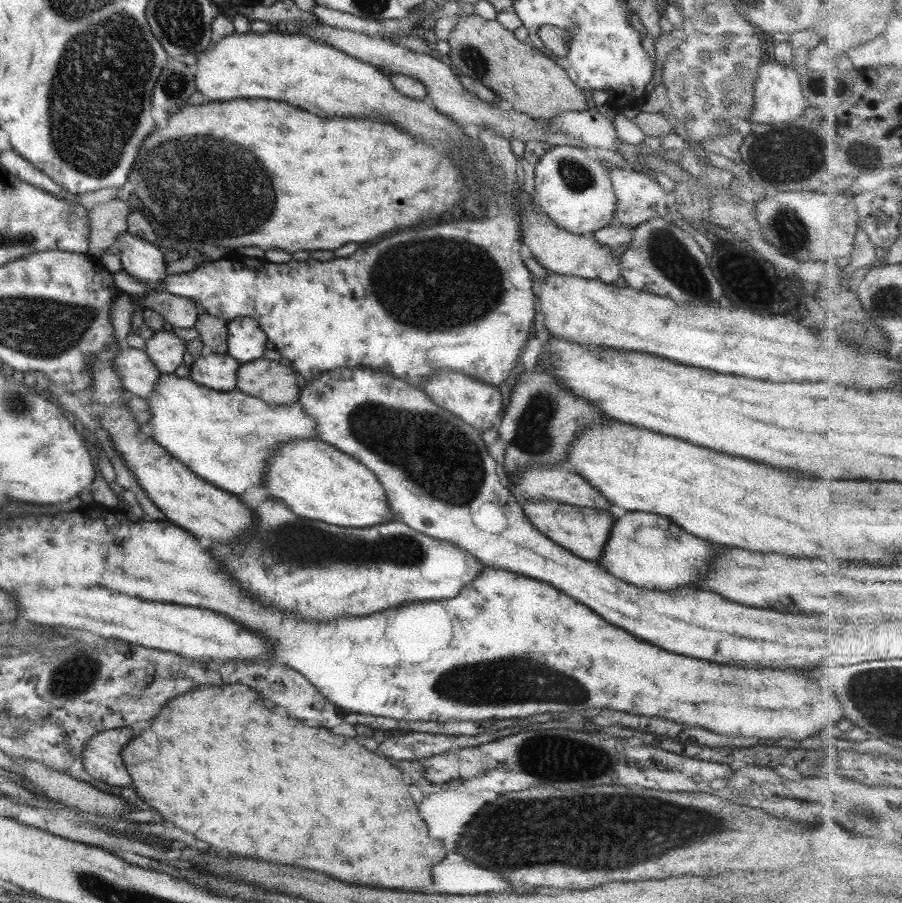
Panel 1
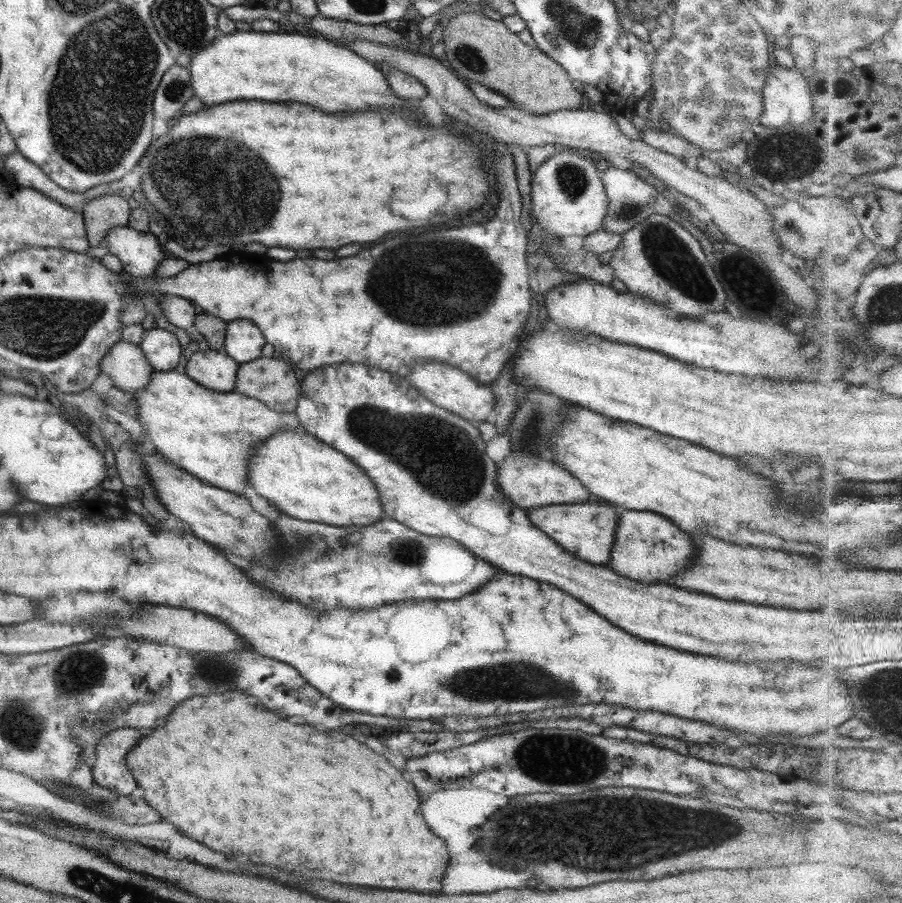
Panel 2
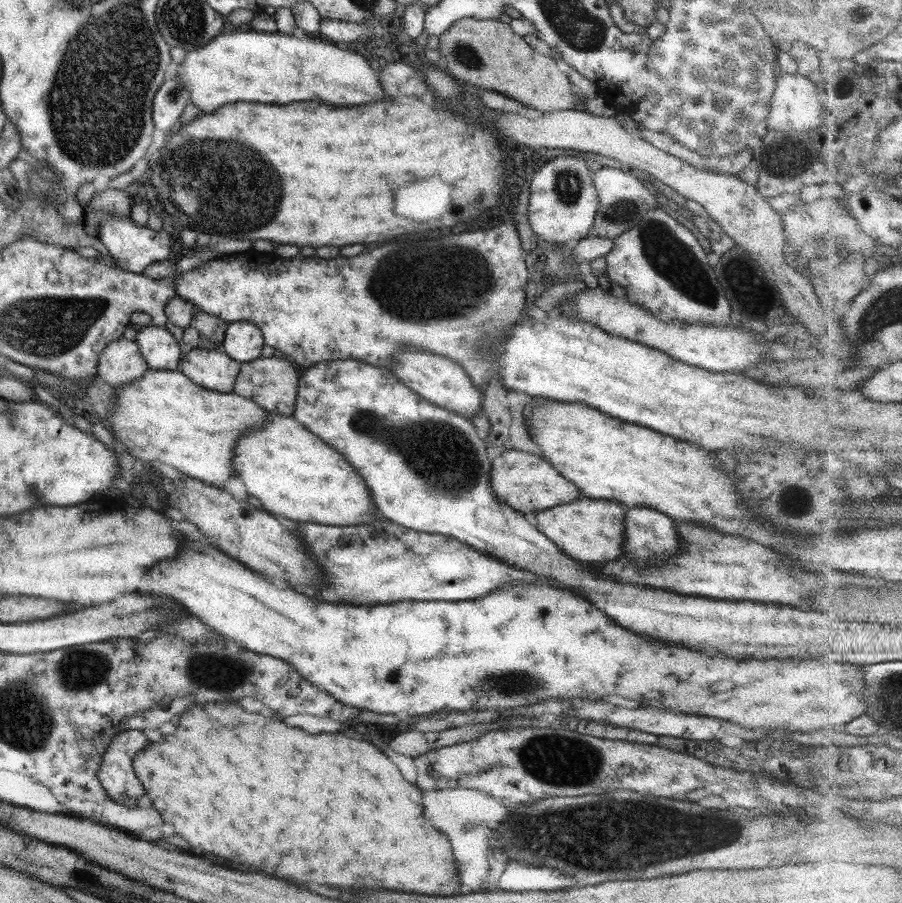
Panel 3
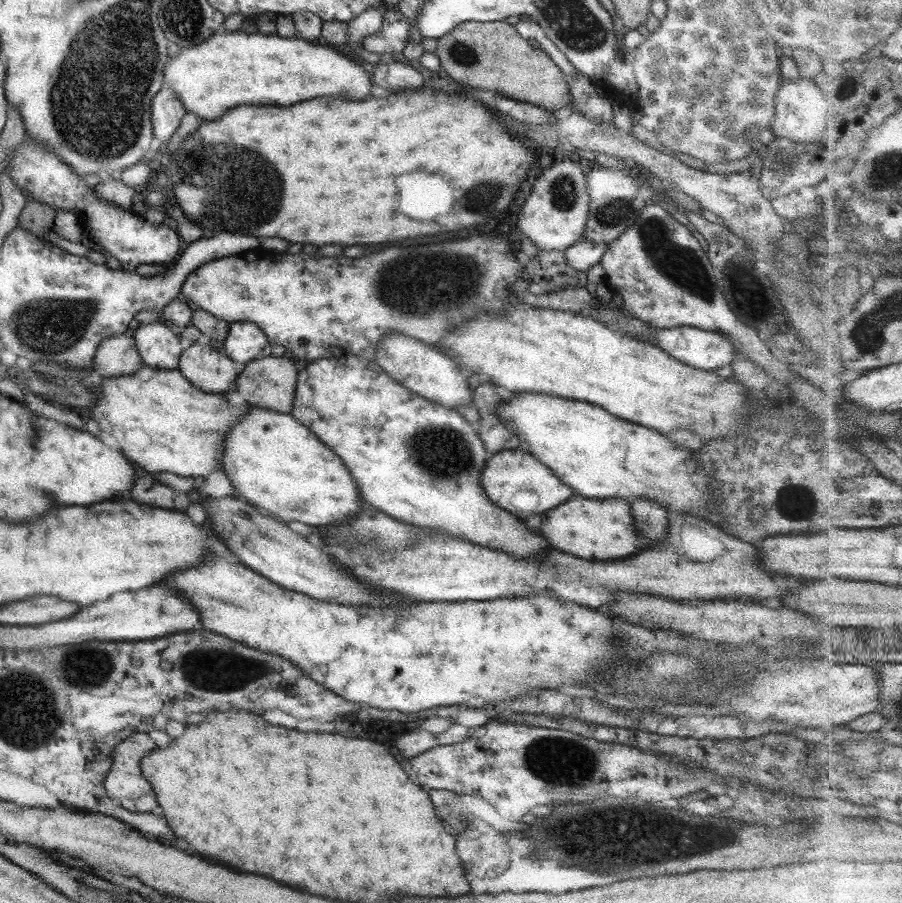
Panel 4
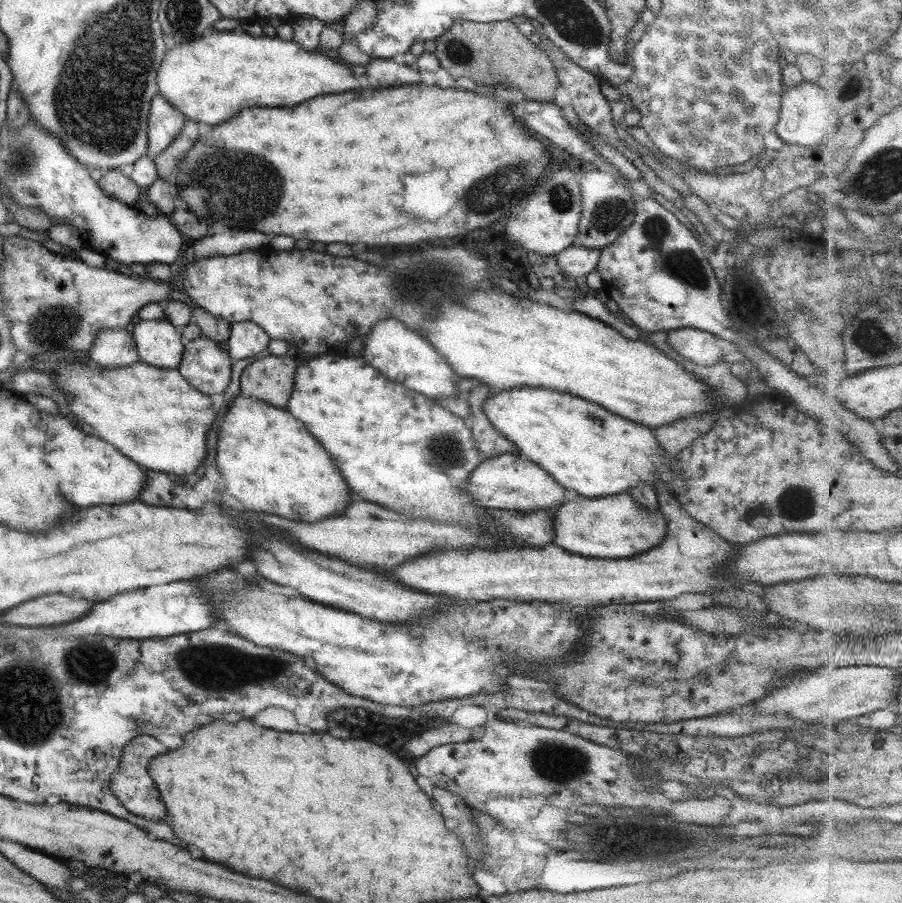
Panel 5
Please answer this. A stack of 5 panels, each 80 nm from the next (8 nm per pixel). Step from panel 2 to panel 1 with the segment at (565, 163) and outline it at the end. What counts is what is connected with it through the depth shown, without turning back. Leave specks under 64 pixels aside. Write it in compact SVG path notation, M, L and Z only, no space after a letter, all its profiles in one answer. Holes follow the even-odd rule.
M555 145L534 166L534 193L530 200L542 213L573 234L586 235L611 224L615 212L615 195L609 169L601 160L591 159L585 149Z

